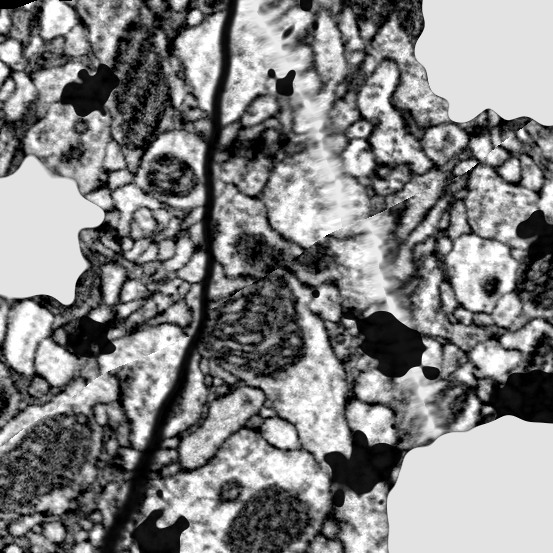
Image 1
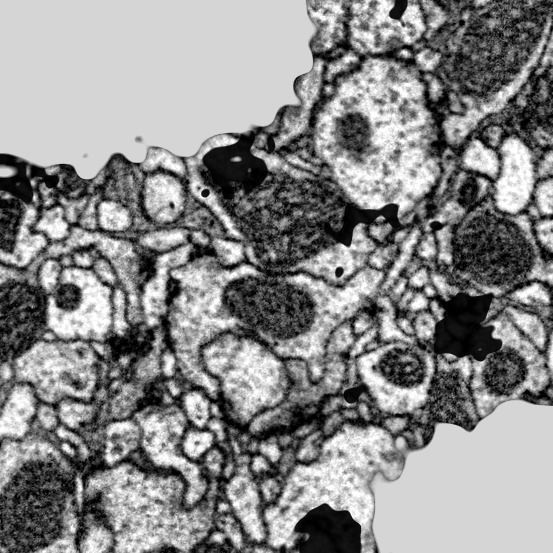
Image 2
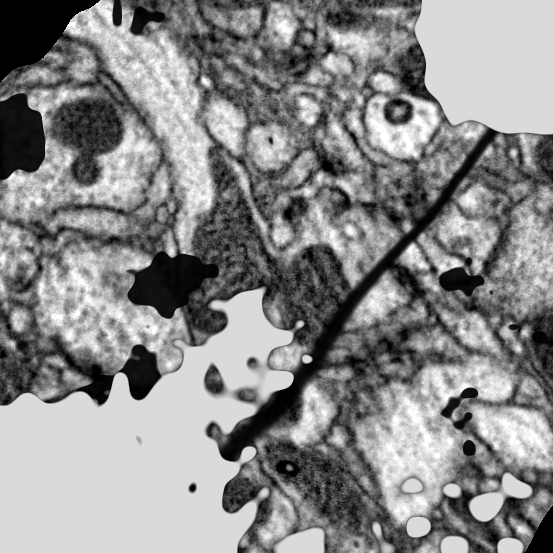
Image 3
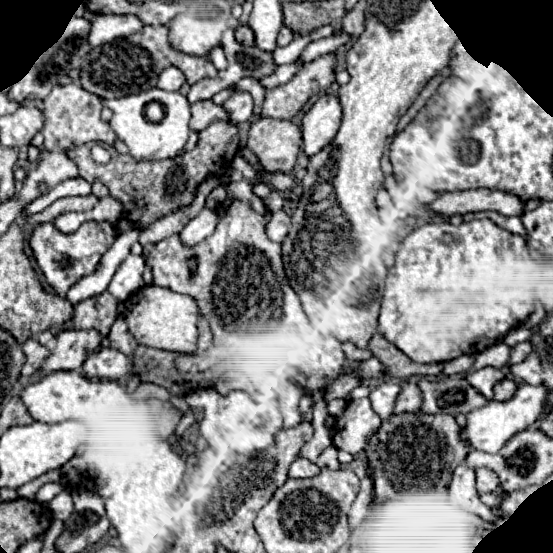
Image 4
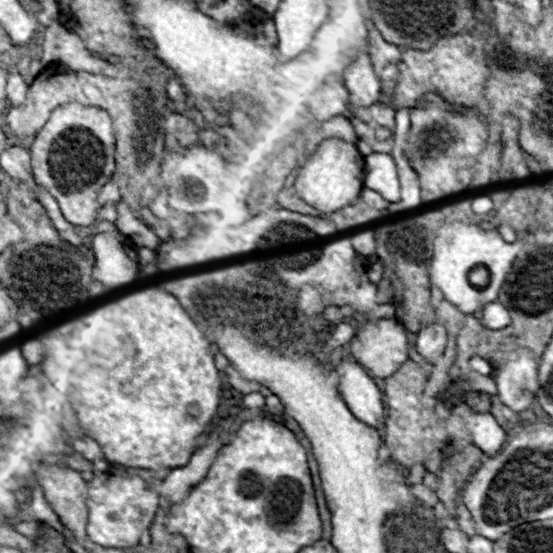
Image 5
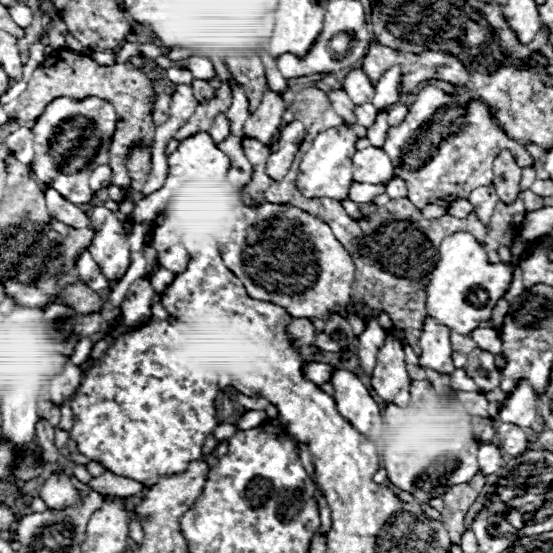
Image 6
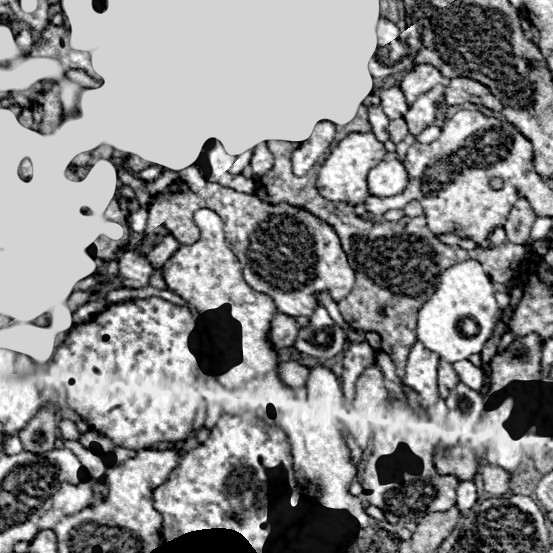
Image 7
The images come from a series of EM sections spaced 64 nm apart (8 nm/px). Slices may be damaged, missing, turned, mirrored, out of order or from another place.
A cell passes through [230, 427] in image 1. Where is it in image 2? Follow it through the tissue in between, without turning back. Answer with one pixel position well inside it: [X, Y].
[306, 89]

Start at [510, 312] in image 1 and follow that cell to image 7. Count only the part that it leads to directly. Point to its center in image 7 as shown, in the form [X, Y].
[474, 378]

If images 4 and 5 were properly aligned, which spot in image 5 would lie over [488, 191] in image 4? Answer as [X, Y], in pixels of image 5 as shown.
[203, 474]

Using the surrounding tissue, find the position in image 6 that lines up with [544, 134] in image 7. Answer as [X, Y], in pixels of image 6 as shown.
[513, 92]

